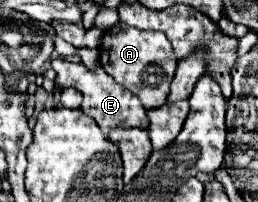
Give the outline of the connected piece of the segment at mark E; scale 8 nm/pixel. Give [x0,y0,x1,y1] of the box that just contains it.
[52,59,148,135]

